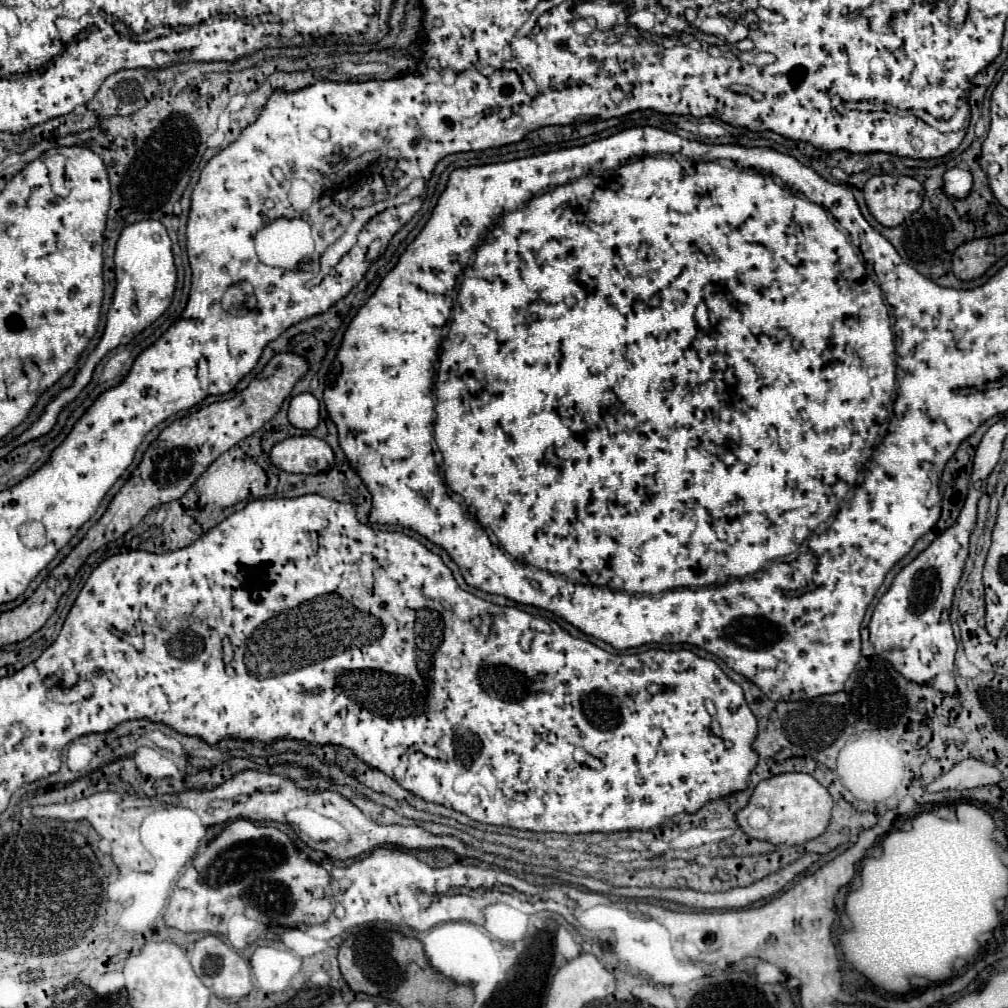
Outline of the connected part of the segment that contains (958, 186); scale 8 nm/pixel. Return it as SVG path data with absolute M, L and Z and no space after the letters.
M951 168L945 172L945 192L949 196L955 196L955 198L967 196L967 192L971 190L971 184L973 184L973 178L967 170Z

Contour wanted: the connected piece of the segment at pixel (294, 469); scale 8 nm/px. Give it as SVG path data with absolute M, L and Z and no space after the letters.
M311 434L291 436L273 446L271 462L291 474L319 474L333 466L333 450Z

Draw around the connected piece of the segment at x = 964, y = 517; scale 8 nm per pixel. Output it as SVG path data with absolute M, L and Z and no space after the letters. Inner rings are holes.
M970 487L959 520L941 532L911 564L907 564L895 576L891 588L875 606L869 622L871 642L881 658L889 660L903 678L917 684L929 684L947 694L955 692L953 658L957 652L949 610L967 560L969 536L975 528L977 503L982 495L983 489Z

